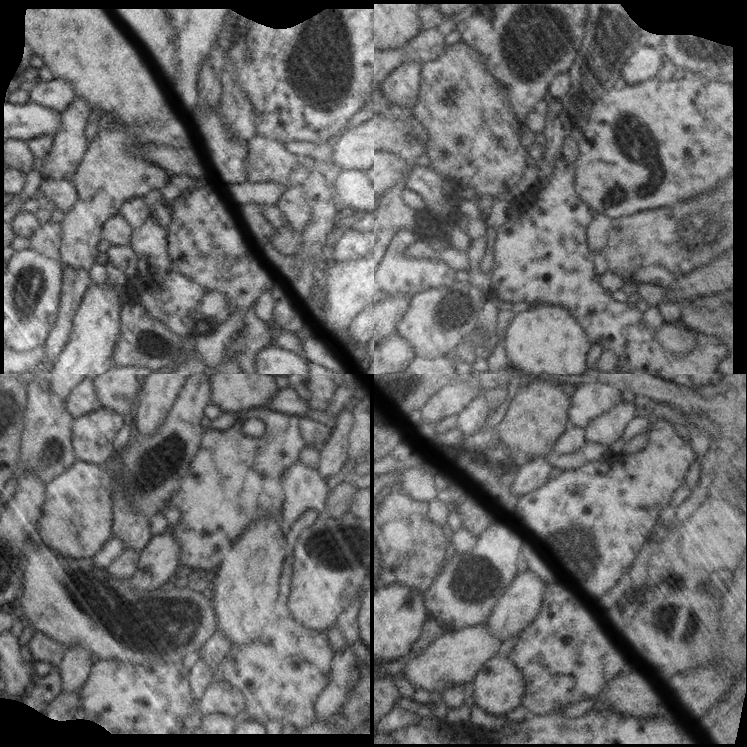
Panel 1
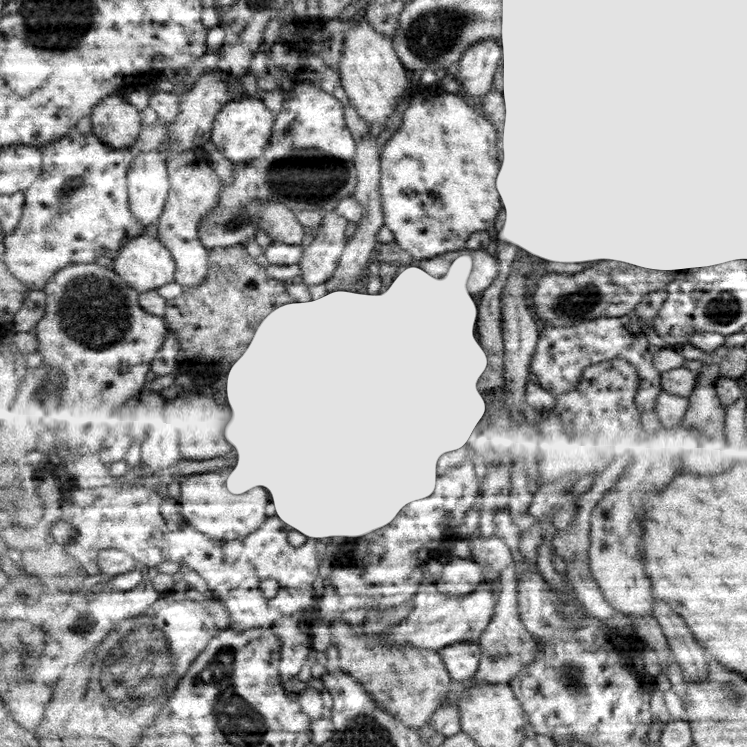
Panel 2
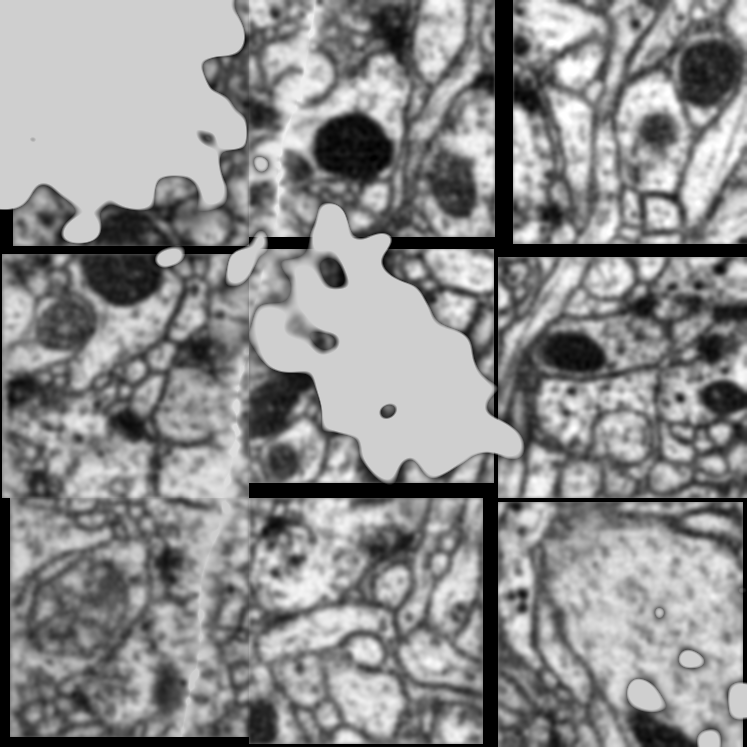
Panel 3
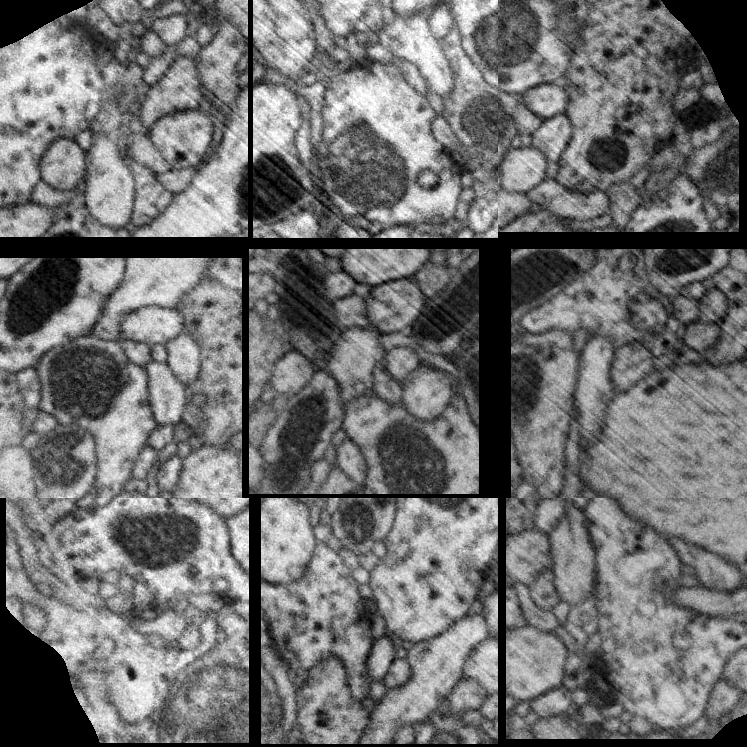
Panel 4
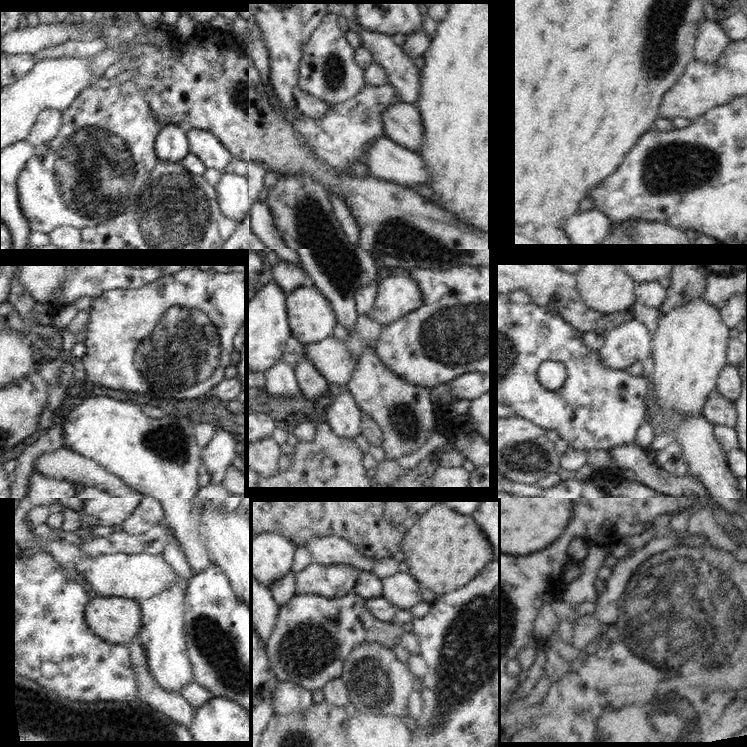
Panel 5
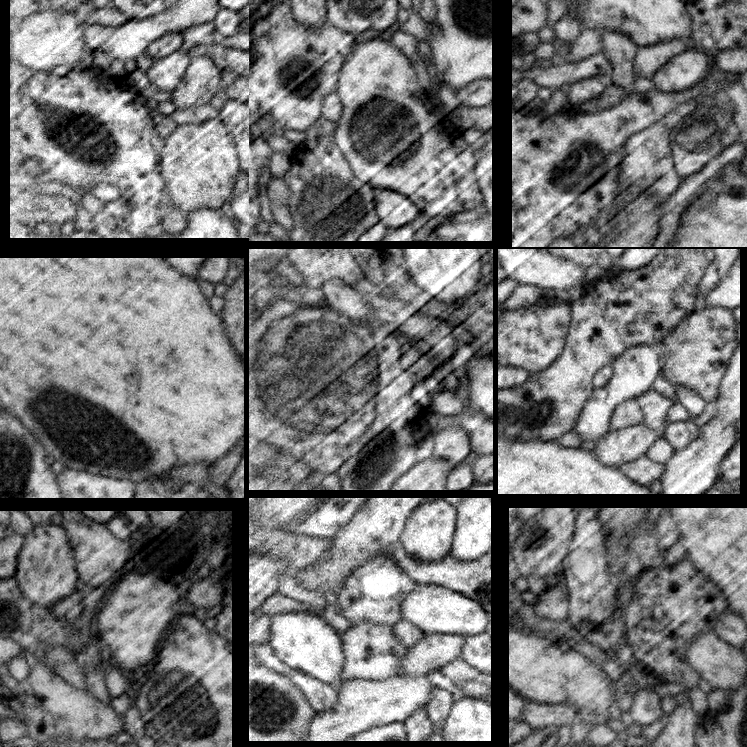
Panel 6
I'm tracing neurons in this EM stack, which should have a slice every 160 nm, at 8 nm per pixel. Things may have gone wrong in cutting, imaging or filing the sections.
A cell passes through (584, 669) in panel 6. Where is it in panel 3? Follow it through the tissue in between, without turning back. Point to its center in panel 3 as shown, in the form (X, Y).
(373, 700)

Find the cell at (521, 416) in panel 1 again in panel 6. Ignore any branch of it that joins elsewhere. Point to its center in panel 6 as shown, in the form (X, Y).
(200, 162)

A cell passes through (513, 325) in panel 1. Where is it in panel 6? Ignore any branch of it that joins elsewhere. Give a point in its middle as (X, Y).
(444, 261)

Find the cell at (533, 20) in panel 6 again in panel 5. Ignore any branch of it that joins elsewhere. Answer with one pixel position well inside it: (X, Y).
(262, 454)

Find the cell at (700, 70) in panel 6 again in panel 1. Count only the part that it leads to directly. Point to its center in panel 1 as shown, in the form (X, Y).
(283, 372)

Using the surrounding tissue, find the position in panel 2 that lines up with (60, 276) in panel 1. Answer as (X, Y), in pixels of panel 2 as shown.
(704, 318)

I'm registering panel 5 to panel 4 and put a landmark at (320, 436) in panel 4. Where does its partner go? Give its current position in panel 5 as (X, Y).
(420, 412)

